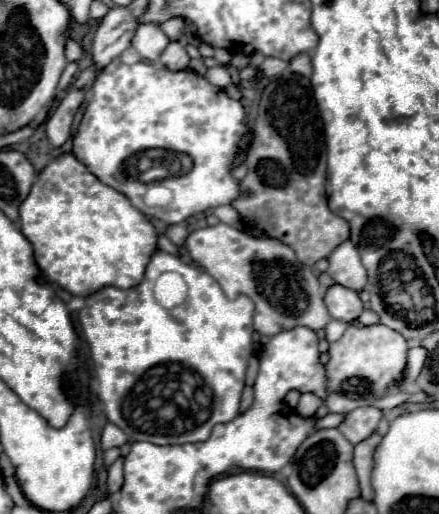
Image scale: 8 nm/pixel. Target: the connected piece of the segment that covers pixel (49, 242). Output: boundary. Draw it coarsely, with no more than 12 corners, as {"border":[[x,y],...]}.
{"border":[[73,154],[19,208],[41,278],[133,288],[153,224]]}

